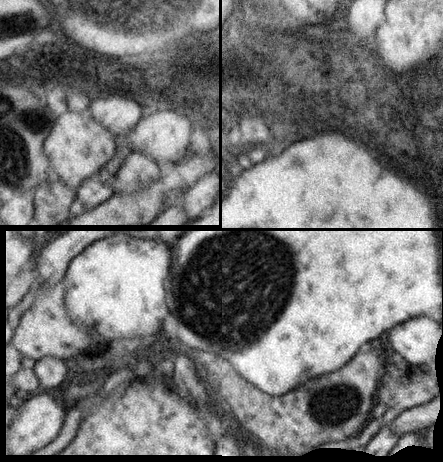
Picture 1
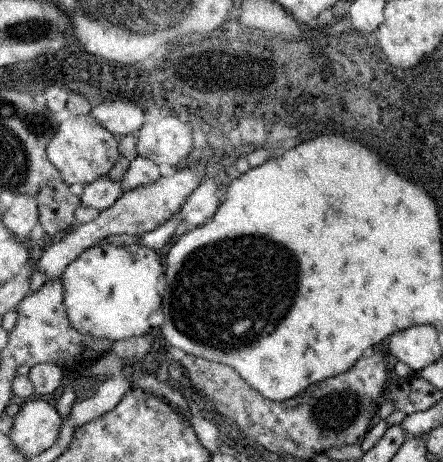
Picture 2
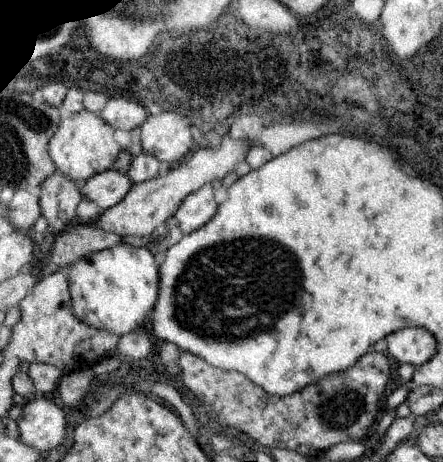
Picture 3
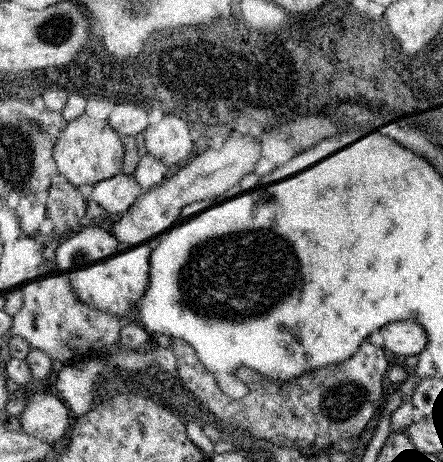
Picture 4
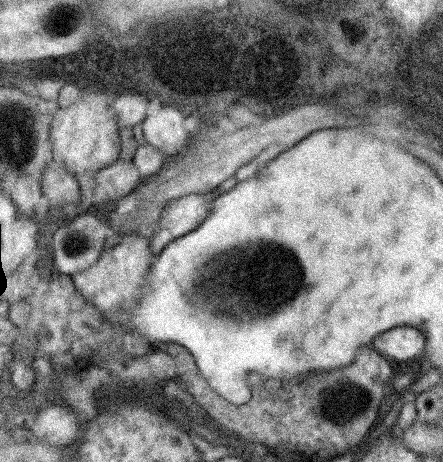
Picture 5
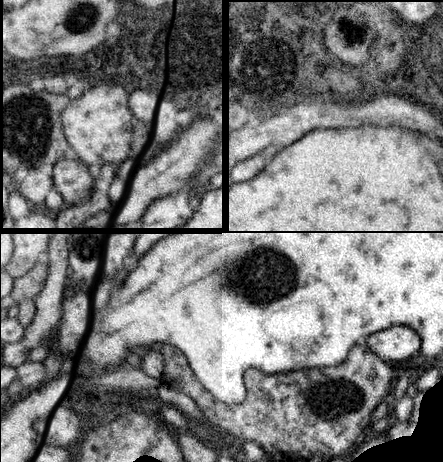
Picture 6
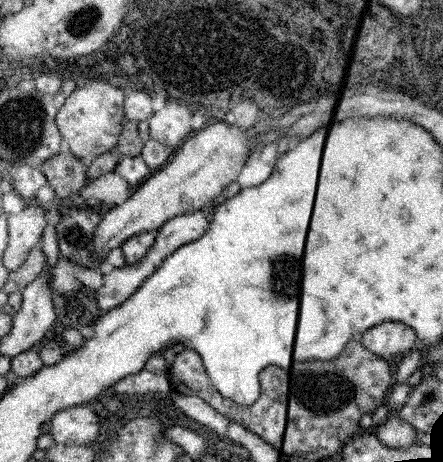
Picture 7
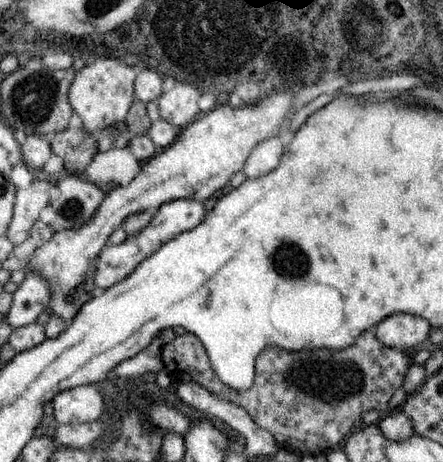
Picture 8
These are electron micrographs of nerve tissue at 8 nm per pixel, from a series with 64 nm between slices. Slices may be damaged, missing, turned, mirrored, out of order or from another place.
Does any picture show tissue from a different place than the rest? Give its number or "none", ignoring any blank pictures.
none

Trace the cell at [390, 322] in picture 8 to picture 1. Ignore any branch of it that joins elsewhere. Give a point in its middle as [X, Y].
[422, 341]

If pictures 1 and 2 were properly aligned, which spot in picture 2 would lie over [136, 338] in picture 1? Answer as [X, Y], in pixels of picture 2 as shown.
[130, 345]

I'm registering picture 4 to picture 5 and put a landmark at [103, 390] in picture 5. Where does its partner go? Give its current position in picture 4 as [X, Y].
[100, 383]

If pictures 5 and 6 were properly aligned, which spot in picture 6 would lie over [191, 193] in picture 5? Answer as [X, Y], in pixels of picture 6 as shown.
[182, 186]

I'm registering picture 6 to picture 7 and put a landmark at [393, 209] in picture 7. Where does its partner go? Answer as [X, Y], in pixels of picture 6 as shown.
[405, 211]

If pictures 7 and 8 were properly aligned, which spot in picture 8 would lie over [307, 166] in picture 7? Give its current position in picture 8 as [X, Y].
[312, 154]

